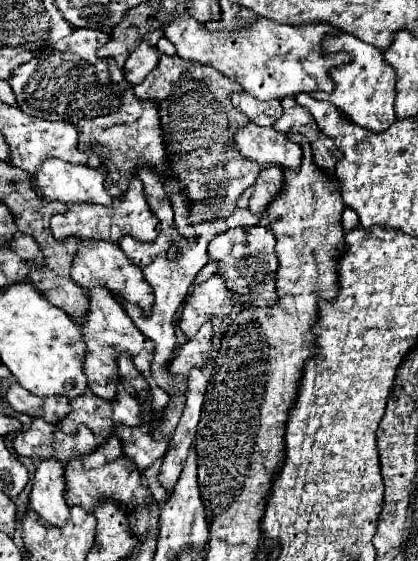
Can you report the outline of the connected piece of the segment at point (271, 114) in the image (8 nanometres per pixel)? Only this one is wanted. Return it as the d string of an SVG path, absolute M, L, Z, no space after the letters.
M239 92L231 96L231 102L237 110L241 110L251 122L259 124L259 126L273 126L275 120L279 120L283 108L279 100L255 100L253 96L249 96L247 92Z

